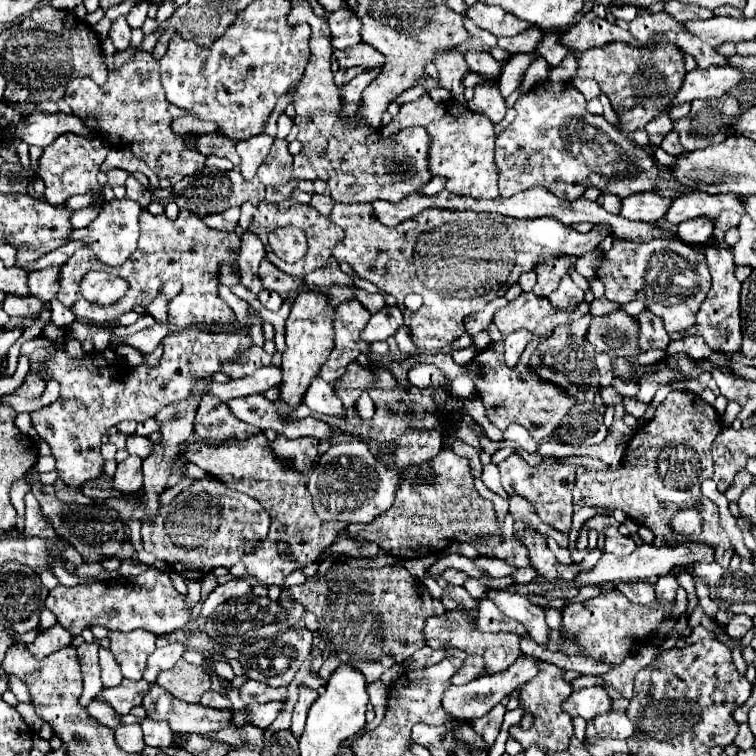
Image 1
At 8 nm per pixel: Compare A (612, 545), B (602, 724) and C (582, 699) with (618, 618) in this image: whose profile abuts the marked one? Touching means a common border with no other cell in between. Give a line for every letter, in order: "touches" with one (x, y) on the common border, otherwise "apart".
A: apart
B: apart
C: apart

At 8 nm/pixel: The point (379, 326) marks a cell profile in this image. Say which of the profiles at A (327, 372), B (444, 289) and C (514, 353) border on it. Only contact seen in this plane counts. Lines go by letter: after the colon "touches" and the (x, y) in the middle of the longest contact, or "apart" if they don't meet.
A: touches (363, 330)
B: touches (401, 312)
C: apart

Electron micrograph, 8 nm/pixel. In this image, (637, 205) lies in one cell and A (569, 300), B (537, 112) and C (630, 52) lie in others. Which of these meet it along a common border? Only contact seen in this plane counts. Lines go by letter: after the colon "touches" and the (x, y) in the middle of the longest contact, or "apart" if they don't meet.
A: apart
B: touches (637, 192)
C: apart

